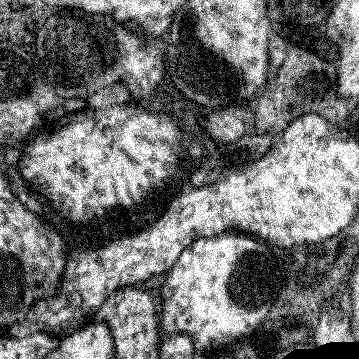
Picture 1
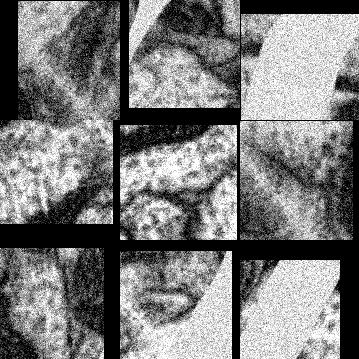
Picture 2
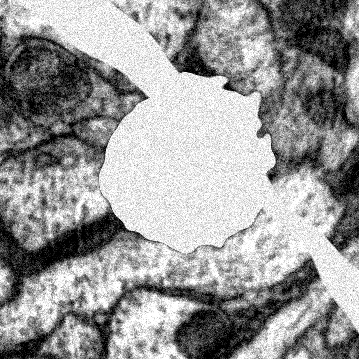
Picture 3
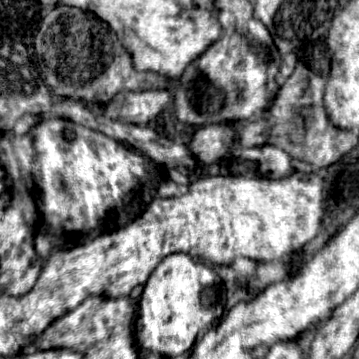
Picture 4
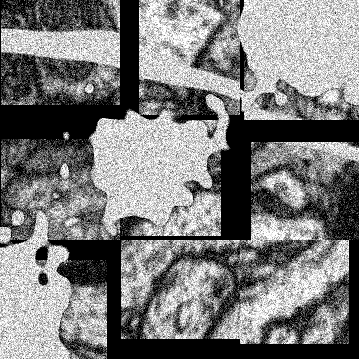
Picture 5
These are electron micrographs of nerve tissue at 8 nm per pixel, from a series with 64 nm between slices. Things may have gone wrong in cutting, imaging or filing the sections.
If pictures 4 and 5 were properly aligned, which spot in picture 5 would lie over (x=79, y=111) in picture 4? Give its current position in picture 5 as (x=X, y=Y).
(x=68, y=152)

